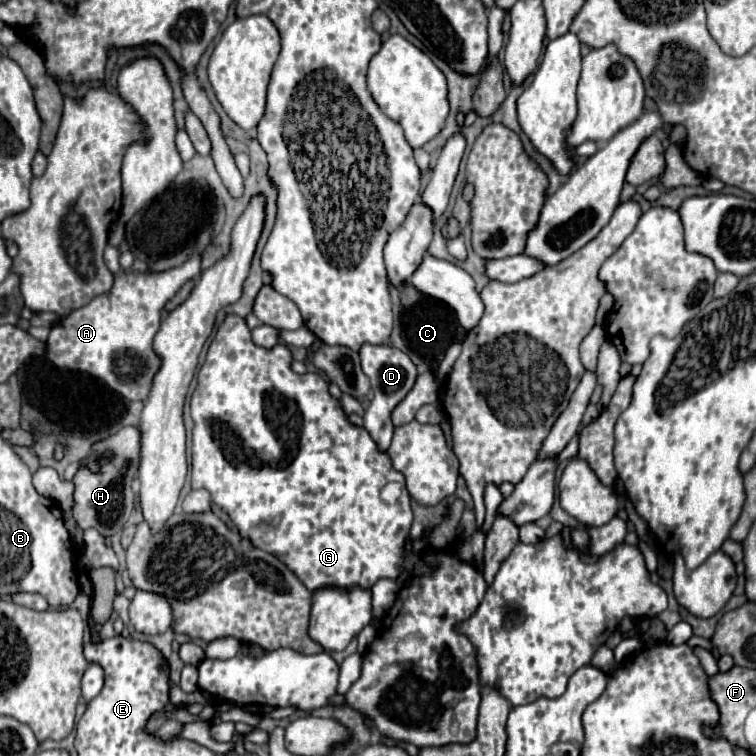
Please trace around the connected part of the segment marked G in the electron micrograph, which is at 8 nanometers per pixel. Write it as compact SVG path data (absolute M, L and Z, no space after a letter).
M237 314L225 316L225 320L219 324L217 334L207 350L205 364L201 366L201 370L197 374L197 388L191 396L191 418L195 422L193 454L191 454L193 456L193 490L197 490L197 488L209 490L213 502L229 514L229 518L237 526L239 534L245 536L247 540L251 540L253 546L277 556L291 572L295 572L295 576L311 592L317 592L321 588L331 588L331 586L345 588L345 590L359 586L363 590L369 590L377 580L397 578L404 570L410 571L414 575L431 572L431 568L423 562L420 556L407 552L403 548L405 540L407 540L407 532L411 528L411 520L413 520L409 492L403 490L403 502L397 502L393 506L383 504L383 500L379 498L379 490L385 482L389 482L389 480L405 482L405 476L391 466L387 450L381 452L381 448L377 448L377 442L369 436L369 432L365 428L357 428L355 424L349 422L347 414L341 408L341 402L329 394L329 384L319 374L295 374L291 370L291 362L293 362L293 354L285 344L277 344L273 348L261 348L261 346L253 344L251 328L247 326L245 318L241 318Z

